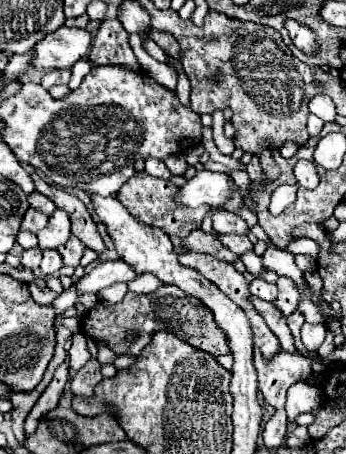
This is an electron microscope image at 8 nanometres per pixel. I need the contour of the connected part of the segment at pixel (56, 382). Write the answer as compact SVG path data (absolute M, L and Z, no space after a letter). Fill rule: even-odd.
M63 362L57 370L55 370L55 376L51 380L51 384L45 388L45 392L41 394L41 398L35 402L33 410L29 412L27 420L25 420L25 436L31 436L35 430L37 430L37 424L39 420L51 412L53 408L57 408L59 404L59 398L63 396L63 390L69 382L69 362Z

